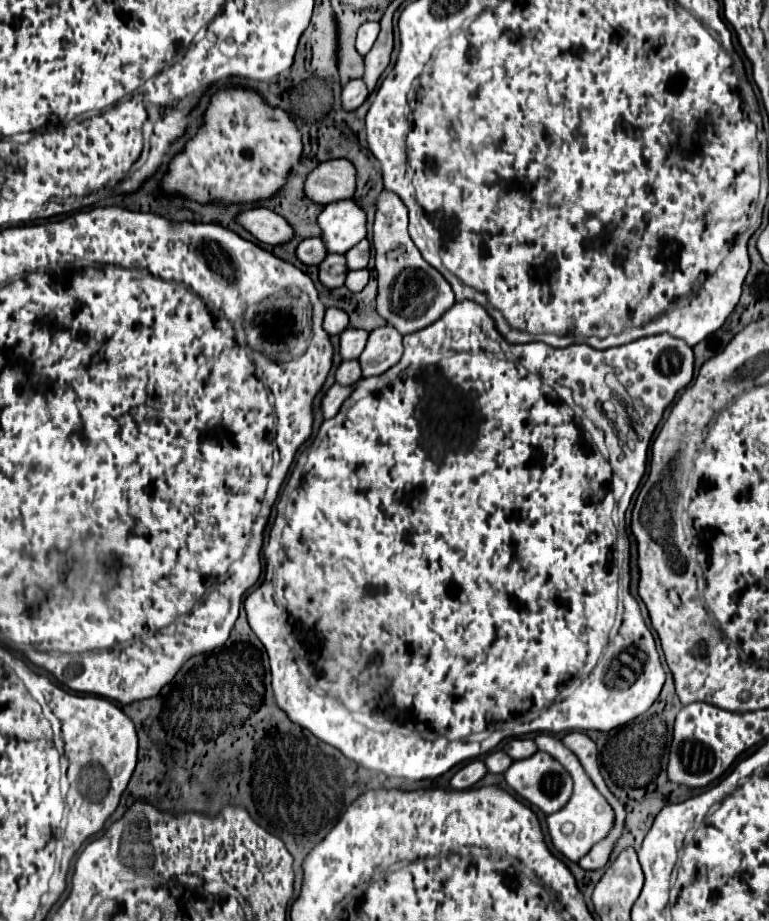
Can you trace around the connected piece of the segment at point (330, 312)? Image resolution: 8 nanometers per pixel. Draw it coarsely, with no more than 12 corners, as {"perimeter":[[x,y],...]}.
{"perimeter":[[328,308],[324,330],[334,336],[348,328],[348,314]]}

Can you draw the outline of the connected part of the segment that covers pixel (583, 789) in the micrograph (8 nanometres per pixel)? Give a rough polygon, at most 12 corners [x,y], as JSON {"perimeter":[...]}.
{"perimeter":[[550,734],[534,740],[574,780],[548,816],[552,844],[578,862],[614,826],[614,810],[576,754]]}

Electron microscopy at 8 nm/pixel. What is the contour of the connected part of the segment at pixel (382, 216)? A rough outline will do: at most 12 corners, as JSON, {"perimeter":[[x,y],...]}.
{"perimeter":[[378,198],[378,314],[400,334],[454,304],[408,234],[408,208]]}

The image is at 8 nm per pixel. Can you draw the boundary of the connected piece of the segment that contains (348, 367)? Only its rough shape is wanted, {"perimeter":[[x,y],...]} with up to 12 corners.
{"perimeter":[[344,360],[336,370],[336,382],[342,386],[362,378],[358,360]]}

